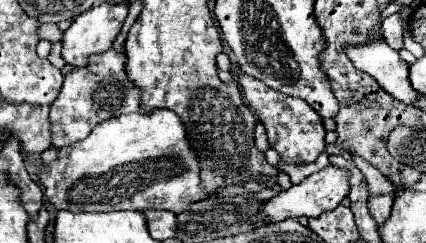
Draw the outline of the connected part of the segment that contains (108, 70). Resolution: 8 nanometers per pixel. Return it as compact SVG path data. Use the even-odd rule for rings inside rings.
M107 50L103 54L91 56L85 68L73 68L61 86L61 92L51 104L51 124L53 124L53 146L63 148L67 144L87 138L95 124L129 112L139 112L139 88L135 88L125 74L125 56L117 50Z

